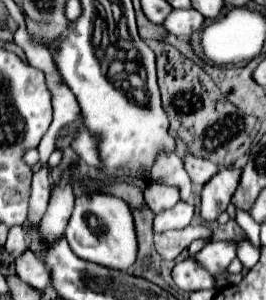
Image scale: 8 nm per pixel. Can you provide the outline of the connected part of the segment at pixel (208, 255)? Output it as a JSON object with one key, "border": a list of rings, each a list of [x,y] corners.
{"border":[[[211,241],[209,245],[205,245],[195,259],[201,261],[205,265],[205,269],[209,269],[211,275],[221,273],[227,269],[227,265],[237,257],[237,241]]]}

